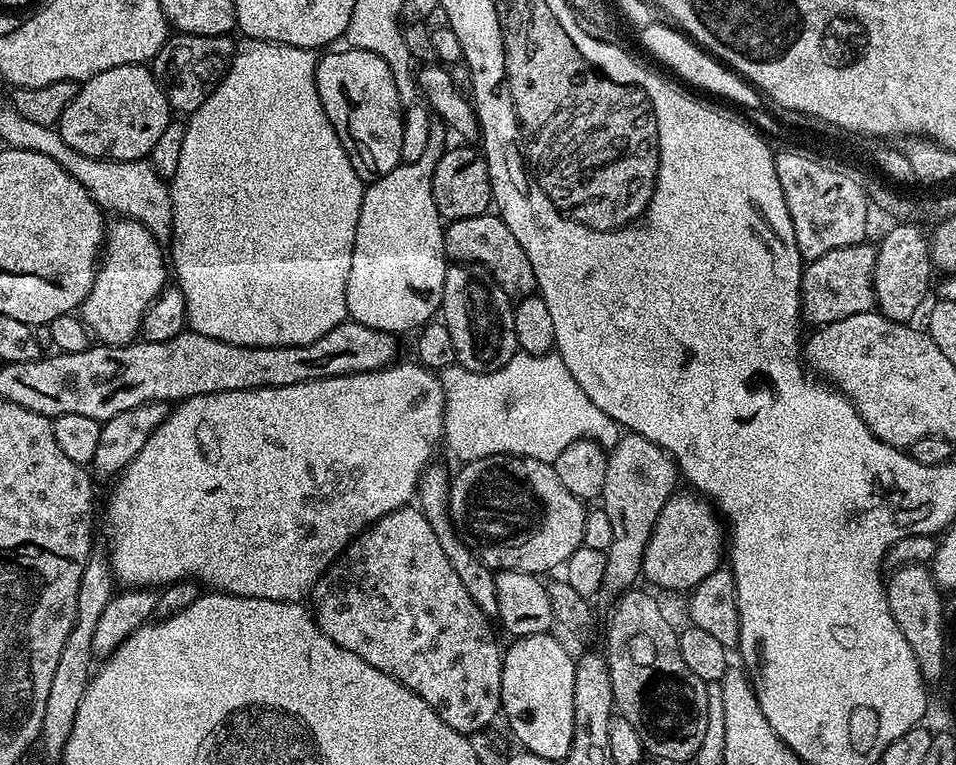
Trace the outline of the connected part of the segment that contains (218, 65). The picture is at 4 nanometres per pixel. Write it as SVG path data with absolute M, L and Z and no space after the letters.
M173 35L164 43L162 50L150 61L150 67L156 80L168 99L168 105L173 113L191 114L206 102L206 98L222 82L232 64L234 40L226 36L185 36Z

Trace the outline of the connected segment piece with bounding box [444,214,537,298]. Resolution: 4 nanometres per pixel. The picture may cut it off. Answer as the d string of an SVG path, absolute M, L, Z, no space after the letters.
M496 214L451 221L444 229L444 254L458 264L480 264L499 282L510 298L531 296L537 291L534 266L526 258L526 250L518 246L518 238L510 234L510 226Z

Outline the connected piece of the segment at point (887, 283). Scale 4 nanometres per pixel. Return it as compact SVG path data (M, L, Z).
M896 222L892 226L893 228L878 240L872 285L876 295L876 308L882 315L891 320L908 322L919 310L920 303L928 292L928 283L934 275L930 240L926 232L919 228L919 223Z

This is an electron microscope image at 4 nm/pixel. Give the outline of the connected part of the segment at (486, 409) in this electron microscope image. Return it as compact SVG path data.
M517 351L516 355L510 358L510 362L506 362L506 366L502 366L493 372L466 370L455 363L448 368L439 369L438 375L440 377L440 385L444 391L443 443L445 445L448 444L449 450L460 459L460 462L481 460L487 456L529 456L535 460L554 462L558 458L558 454L562 454L562 450L566 450L566 446L570 446L570 442L575 440L590 439L598 442L605 450L611 450L620 441L622 435L620 425L615 424L606 414L602 414L602 410L598 410L598 406L594 406L594 402L590 402L590 398L586 398L585 392L582 391L582 386L578 386L578 382L574 382L574 374L570 374L570 370L566 370L566 362L562 362L562 358L556 355L555 351L550 351L544 356L535 356L529 352Z

